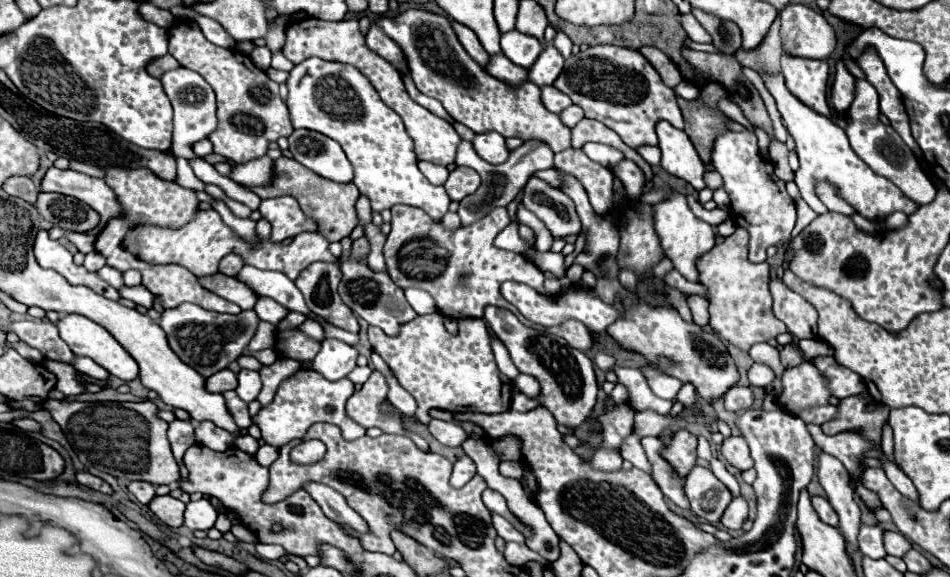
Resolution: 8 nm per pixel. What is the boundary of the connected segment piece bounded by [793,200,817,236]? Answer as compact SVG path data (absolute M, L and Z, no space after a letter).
M797 200L795 202L795 206L797 206L797 224L795 224L795 230L793 230L793 236L797 236L811 220L815 220L817 218L817 214L803 202L803 200Z

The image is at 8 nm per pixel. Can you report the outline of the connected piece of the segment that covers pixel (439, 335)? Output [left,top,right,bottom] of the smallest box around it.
[367,312,513,424]

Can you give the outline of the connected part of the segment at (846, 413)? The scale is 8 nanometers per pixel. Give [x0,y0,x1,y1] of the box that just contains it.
[821,398,891,450]

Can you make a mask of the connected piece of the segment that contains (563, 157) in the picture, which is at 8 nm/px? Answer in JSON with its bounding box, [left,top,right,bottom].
[555,148,613,214]

